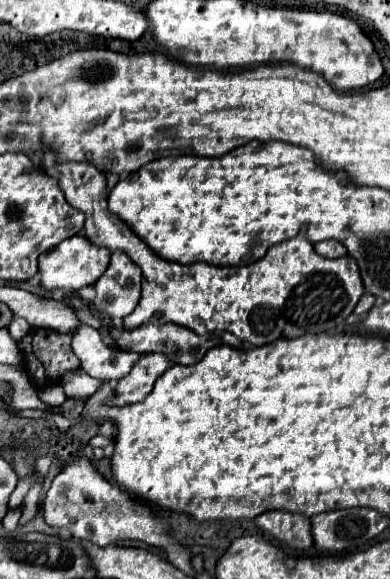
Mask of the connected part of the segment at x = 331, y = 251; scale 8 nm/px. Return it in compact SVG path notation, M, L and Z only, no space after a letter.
M321 240L319 244L315 244L315 250L323 258L341 258L347 254L347 248L337 240Z

